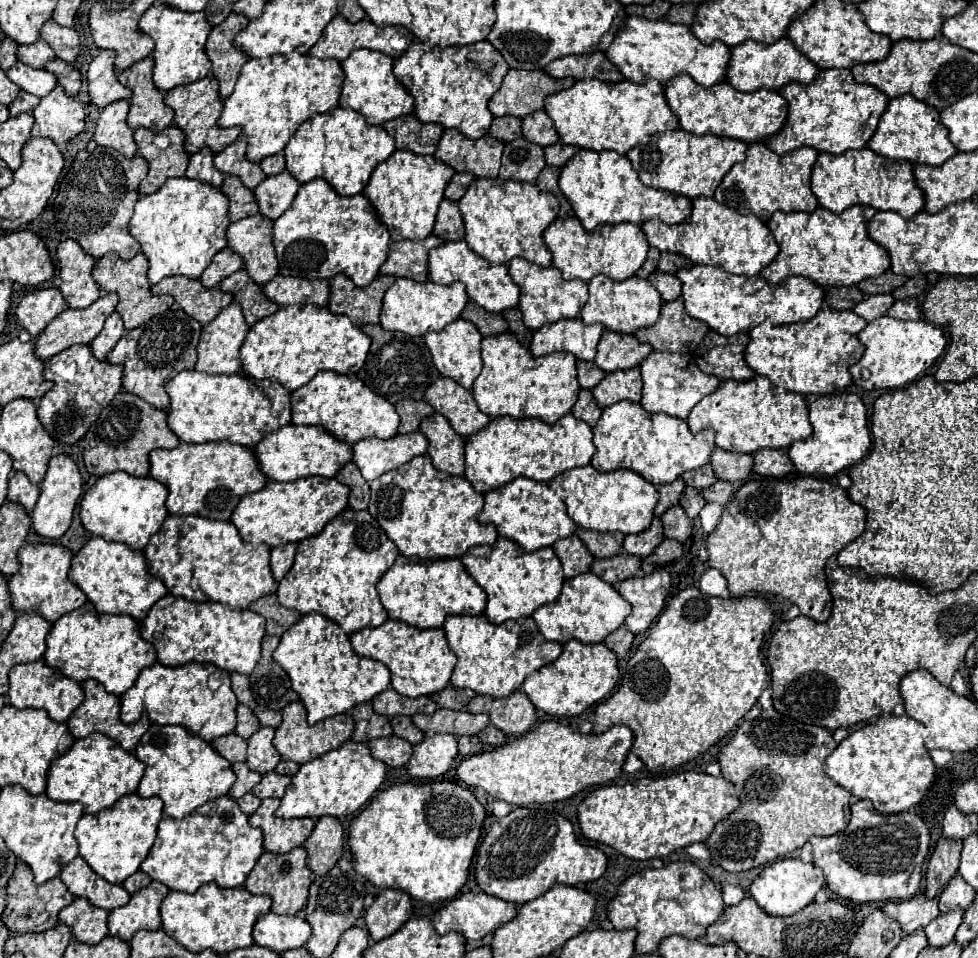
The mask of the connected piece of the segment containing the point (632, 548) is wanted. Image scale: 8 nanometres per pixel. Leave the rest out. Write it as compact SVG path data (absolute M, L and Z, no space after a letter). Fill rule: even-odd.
M654 517L652 521L652 527L648 531L642 531L638 535L628 535L624 539L624 551L628 555L638 555L638 557L648 557L652 555L652 551L656 549L658 543L664 541L664 533L662 533L662 523L660 523L660 517Z

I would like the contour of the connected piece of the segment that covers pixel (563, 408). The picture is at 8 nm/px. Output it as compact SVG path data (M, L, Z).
M506 331L500 335L482 339L484 367L472 385L472 395L478 409L488 417L534 417L544 423L556 423L560 417L572 411L576 405L580 385L576 379L576 357L568 353L552 353L534 357L530 349L522 347L514 333Z

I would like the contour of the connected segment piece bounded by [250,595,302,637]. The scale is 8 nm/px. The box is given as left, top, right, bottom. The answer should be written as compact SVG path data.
M266 595L260 597L258 601L254 601L250 605L252 611L260 613L266 619L266 633L270 635L284 635L286 629L290 629L302 615L296 611L290 611L286 607L282 607L276 599L276 595Z

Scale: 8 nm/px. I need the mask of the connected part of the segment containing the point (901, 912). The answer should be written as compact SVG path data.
M916 895L908 901L886 903L882 907L882 911L884 911L884 915L888 915L900 923L900 929L904 931L904 935L924 929L932 919L936 919L936 915L940 915L938 901L936 899L928 901L924 895Z

